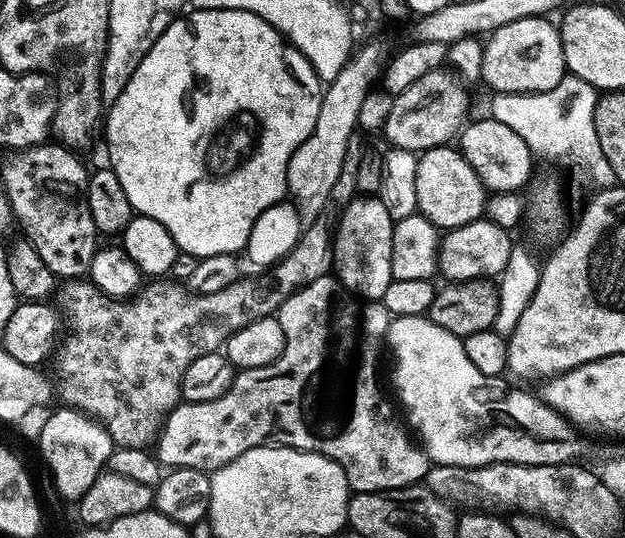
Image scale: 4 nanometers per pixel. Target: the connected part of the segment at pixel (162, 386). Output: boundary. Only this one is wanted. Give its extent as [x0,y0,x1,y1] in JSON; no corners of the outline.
[61,219,333,449]

